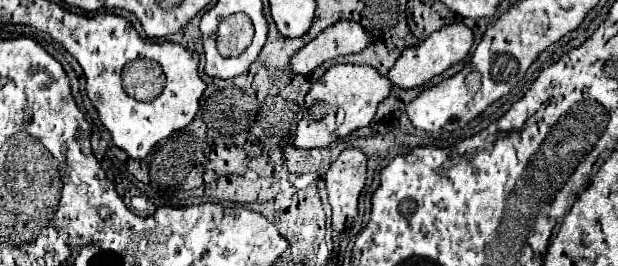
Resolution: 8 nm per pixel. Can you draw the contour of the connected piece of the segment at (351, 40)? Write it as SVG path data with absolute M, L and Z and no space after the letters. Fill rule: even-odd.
M341 20L341 22L333 24L331 28L323 30L309 44L305 44L291 58L291 70L293 70L293 74L311 74L325 60L331 60L331 58L343 56L343 54L361 52L363 48L371 46L373 42L375 42L373 34L367 32L359 22Z

